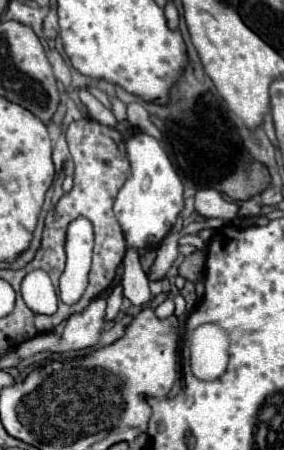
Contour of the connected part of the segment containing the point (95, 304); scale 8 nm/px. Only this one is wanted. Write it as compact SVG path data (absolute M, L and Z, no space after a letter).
M97 297L89 303L87 309L75 313L67 319L63 335L57 337L53 333L44 333L35 336L17 347L17 355L27 359L42 351L75 351L93 347L103 331L105 325L105 299Z

